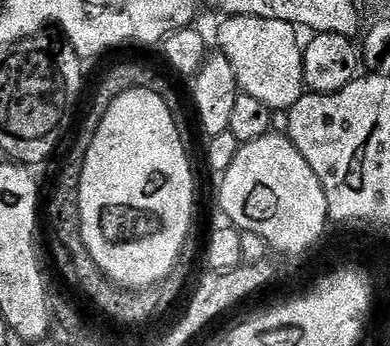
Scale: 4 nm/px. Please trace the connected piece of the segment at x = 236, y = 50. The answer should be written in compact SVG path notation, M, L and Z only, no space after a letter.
M230 16L225 21L218 30L217 49L232 64L239 91L268 104L272 111L289 111L304 93L304 46L298 43L299 31L284 20Z

